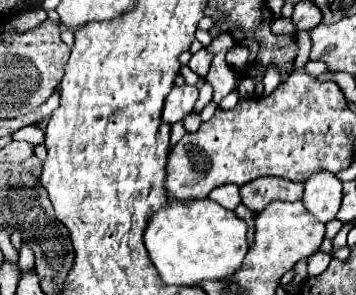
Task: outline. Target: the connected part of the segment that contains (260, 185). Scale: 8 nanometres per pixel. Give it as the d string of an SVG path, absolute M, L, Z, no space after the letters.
M260 177L240 187L242 203L254 213L258 213L270 201L276 201L276 199L298 201L300 193L302 193L302 183L294 183L282 177Z

